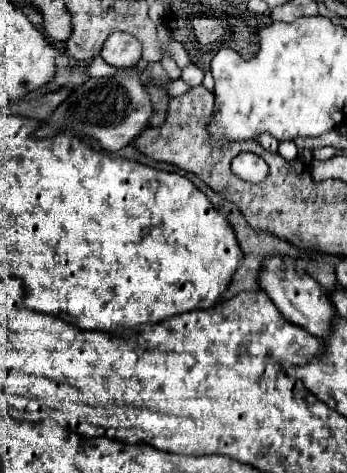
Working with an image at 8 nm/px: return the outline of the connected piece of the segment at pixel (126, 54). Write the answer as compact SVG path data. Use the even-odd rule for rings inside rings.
M111 33L101 49L101 57L115 67L133 67L141 57L141 43L129 33Z

